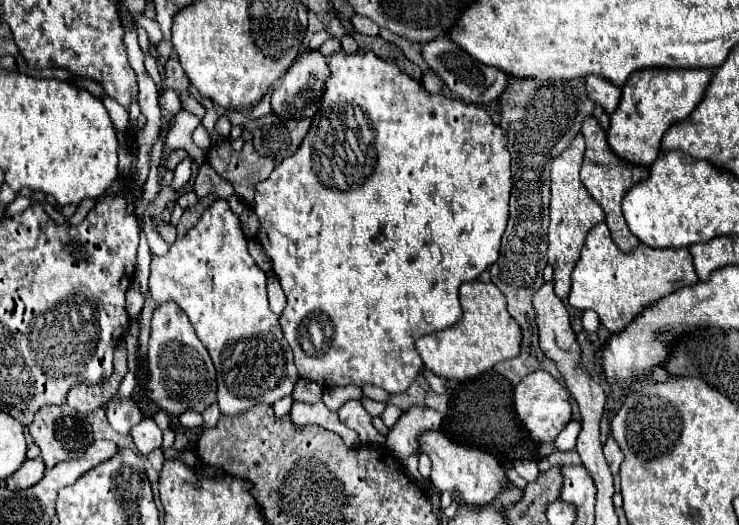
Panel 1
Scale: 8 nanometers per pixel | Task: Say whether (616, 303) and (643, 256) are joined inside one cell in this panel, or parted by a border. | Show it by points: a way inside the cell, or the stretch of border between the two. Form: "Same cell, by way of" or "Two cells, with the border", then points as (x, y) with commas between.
Same cell, by way of (631, 281)

